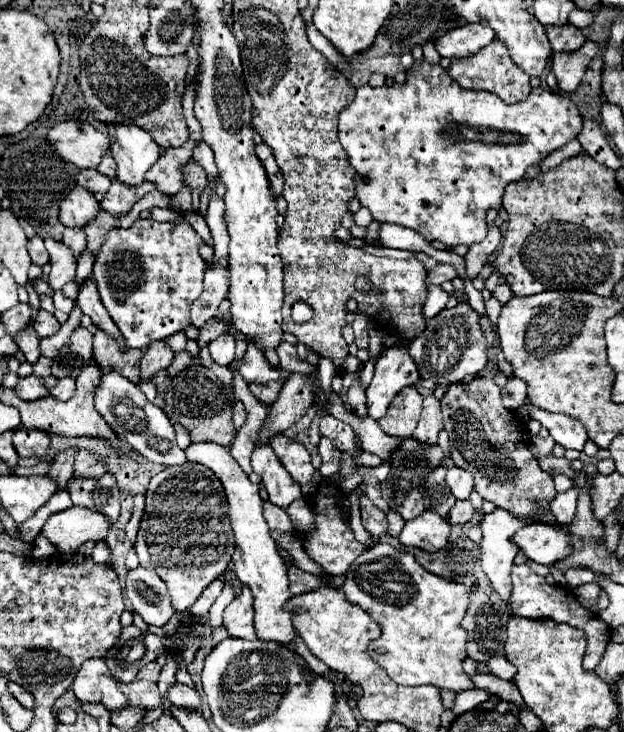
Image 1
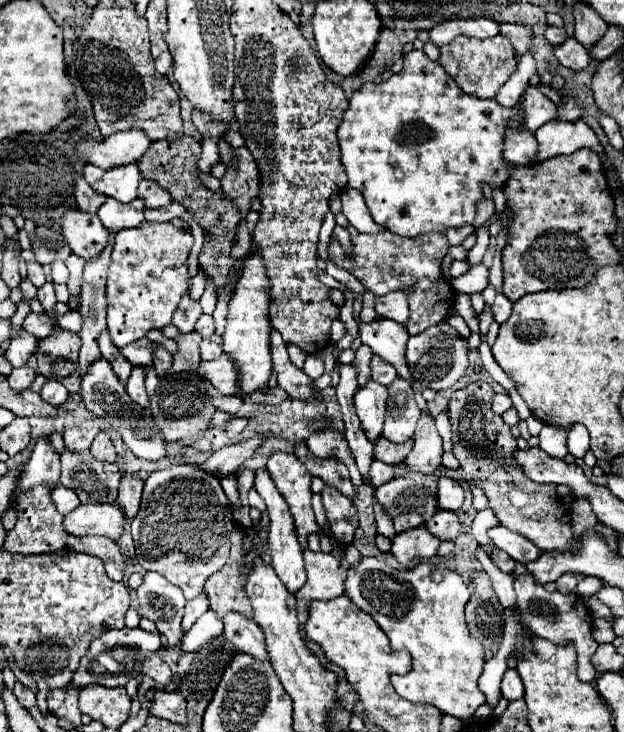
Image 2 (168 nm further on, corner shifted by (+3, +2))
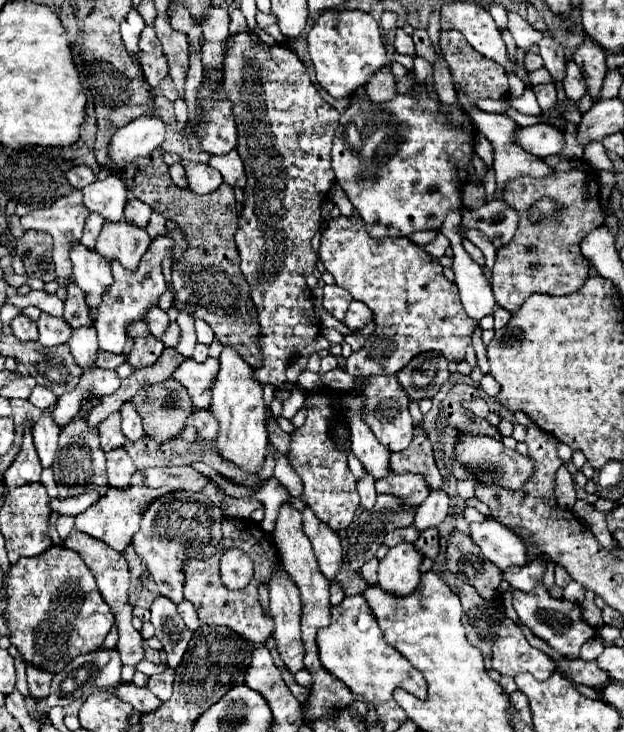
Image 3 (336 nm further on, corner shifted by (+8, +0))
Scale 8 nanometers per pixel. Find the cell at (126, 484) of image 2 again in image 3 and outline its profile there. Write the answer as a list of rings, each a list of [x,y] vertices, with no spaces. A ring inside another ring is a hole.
[[[115,448],[113,452],[107,452],[107,478],[109,486],[115,488],[127,488],[133,472],[137,470],[131,456],[121,448]]]

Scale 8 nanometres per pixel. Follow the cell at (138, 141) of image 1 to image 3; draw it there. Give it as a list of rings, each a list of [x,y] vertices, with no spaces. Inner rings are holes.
[[[109,174],[105,180],[97,180],[95,184],[85,186],[83,202],[91,212],[101,214],[109,222],[123,220],[123,208],[127,202],[127,186],[125,180],[117,174]]]

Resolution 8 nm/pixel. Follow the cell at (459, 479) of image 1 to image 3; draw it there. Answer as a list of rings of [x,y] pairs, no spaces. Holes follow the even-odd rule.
[[[435,490],[427,496],[427,500],[415,510],[413,528],[423,532],[427,528],[437,528],[449,512],[449,496],[443,490]]]

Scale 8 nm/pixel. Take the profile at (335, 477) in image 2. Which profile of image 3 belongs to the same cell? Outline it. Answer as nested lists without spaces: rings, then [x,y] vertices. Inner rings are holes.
[[[269,416],[269,420],[267,420],[267,432],[269,432],[269,442],[279,450],[279,452],[289,452],[289,442],[291,442],[291,436],[287,434],[287,432],[283,432],[281,428],[279,428],[279,424],[275,422],[275,420],[271,420],[271,416]]]

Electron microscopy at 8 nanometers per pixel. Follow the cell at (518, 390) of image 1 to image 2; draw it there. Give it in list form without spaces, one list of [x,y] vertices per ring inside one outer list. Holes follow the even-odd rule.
[[[496,394],[496,396],[494,396],[492,408],[496,410],[496,414],[506,412],[510,406],[512,406],[512,400],[510,400],[510,396],[508,396],[508,394]]]

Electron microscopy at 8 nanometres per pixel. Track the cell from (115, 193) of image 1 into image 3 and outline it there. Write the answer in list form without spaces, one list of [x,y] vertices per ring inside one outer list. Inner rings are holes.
[[[105,222],[103,230],[97,238],[95,250],[107,260],[113,262],[117,260],[123,264],[123,268],[137,268],[141,256],[149,248],[151,238],[143,228],[135,228],[133,224],[125,222]]]

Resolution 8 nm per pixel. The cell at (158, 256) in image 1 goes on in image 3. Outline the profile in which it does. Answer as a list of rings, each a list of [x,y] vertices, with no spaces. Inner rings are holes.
[[[159,236],[151,242],[149,250],[143,254],[143,260],[139,262],[139,268],[135,272],[125,270],[121,264],[113,262],[111,270],[113,270],[113,278],[115,284],[109,292],[105,292],[103,296],[103,304],[99,306],[97,314],[95,314],[95,330],[99,334],[99,350],[103,352],[111,352],[111,354],[121,354],[123,346],[125,346],[125,324],[133,322],[133,320],[143,320],[145,312],[153,306],[157,306],[161,294],[167,288],[167,282],[163,278],[163,270],[161,270],[161,262],[165,258],[165,252],[173,246],[173,240],[167,236]]]

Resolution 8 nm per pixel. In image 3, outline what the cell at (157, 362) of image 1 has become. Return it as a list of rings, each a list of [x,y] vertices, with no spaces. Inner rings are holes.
[[[131,402],[123,404],[121,408],[121,414],[123,414],[123,434],[129,442],[139,442],[145,432],[143,432],[143,426],[141,426],[141,416],[137,414],[135,406]]]

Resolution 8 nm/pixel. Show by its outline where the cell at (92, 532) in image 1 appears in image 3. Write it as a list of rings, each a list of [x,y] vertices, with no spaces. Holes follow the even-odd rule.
[[[171,466],[171,468],[145,468],[145,470],[137,470],[131,476],[129,488],[125,490],[117,490],[117,488],[109,488],[109,492],[91,508],[87,508],[85,512],[81,512],[75,518],[75,528],[109,544],[115,552],[123,554],[125,548],[131,544],[133,536],[137,534],[139,528],[139,520],[145,512],[145,508],[149,508],[149,504],[153,504],[153,500],[169,494],[169,492],[181,492],[181,490],[203,490],[211,480],[205,478],[203,474],[199,474],[195,468],[191,466]]]

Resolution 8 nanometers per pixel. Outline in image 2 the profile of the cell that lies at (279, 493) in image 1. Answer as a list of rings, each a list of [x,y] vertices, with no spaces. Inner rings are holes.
[[[266,468],[256,470],[254,488],[264,498],[266,506],[268,506],[268,514],[270,514],[268,546],[272,552],[272,566],[274,566],[278,578],[282,578],[282,582],[286,584],[286,588],[292,594],[296,594],[306,582],[306,570],[304,570],[304,560],[302,560],[302,548],[298,546],[298,538],[294,538],[294,520],[290,518],[290,508],[286,506],[286,500],[282,498],[282,494],[278,494],[278,488],[274,486],[274,480],[266,474]]]

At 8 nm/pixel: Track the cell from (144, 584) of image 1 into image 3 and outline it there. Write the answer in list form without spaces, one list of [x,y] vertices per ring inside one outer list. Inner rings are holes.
[[[165,596],[155,598],[151,604],[151,624],[155,626],[155,636],[161,640],[163,652],[167,654],[167,666],[177,668],[191,640],[191,632],[177,614],[177,606]]]

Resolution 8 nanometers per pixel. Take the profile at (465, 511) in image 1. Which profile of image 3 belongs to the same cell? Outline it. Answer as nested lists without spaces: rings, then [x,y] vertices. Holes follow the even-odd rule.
[[[429,528],[425,532],[419,534],[419,540],[413,544],[417,548],[417,552],[421,552],[425,558],[435,560],[435,556],[439,554],[439,532],[435,528]]]

